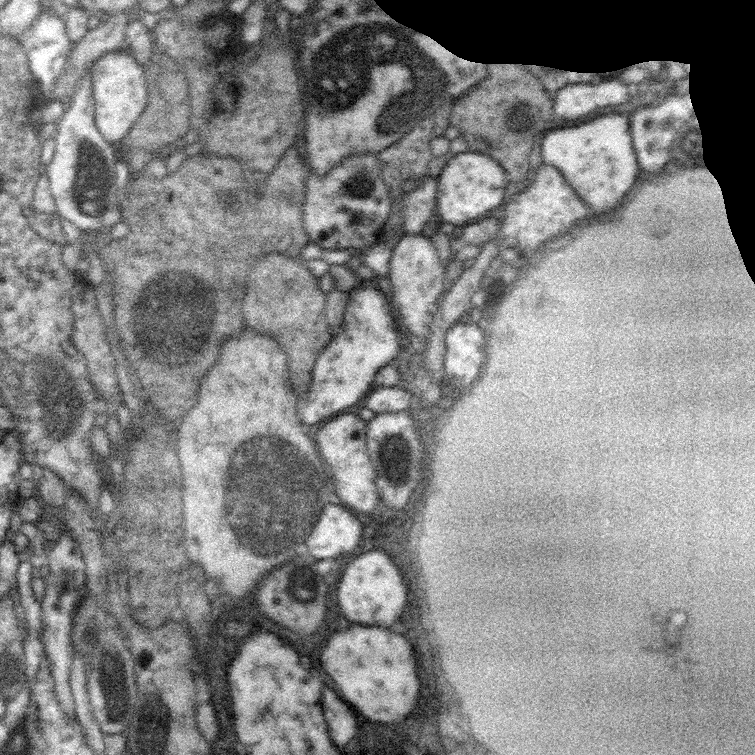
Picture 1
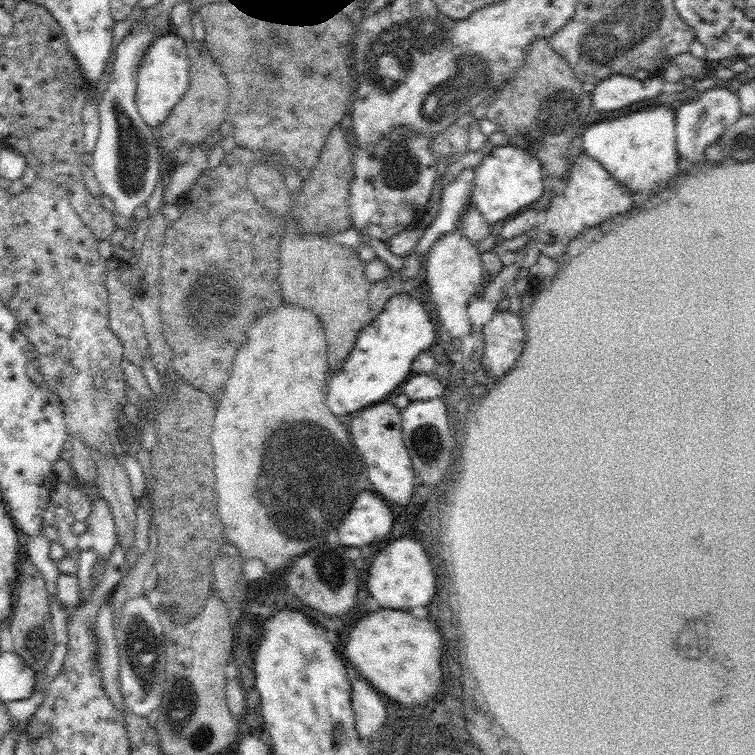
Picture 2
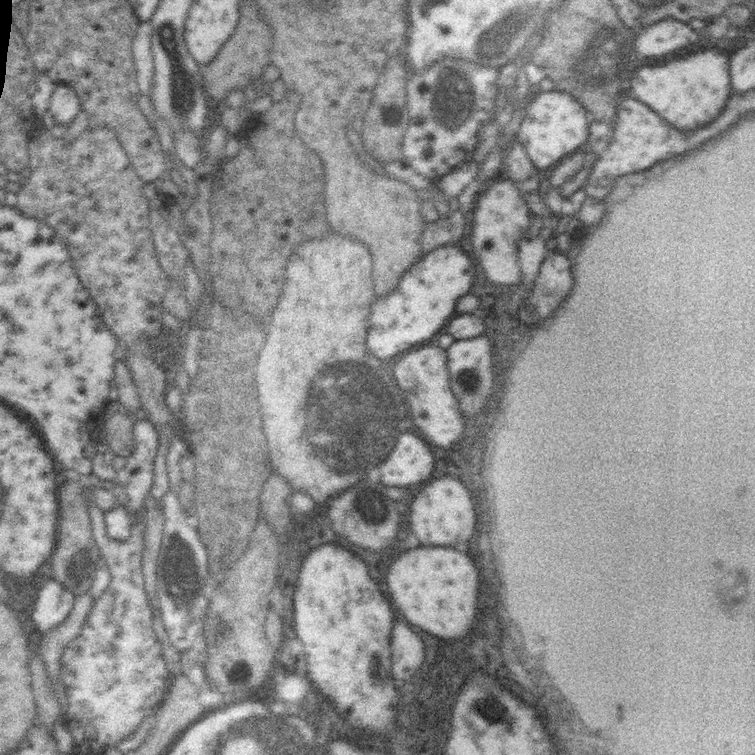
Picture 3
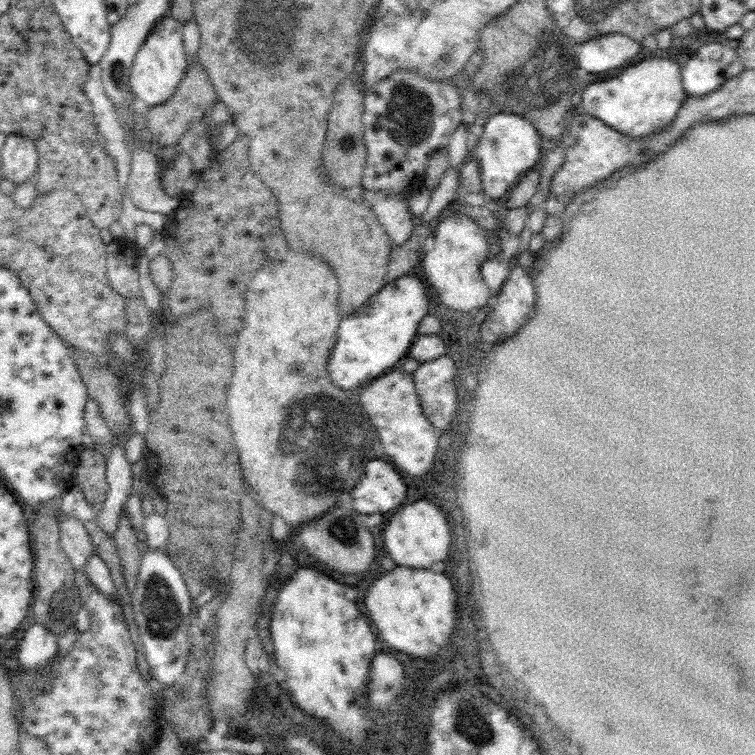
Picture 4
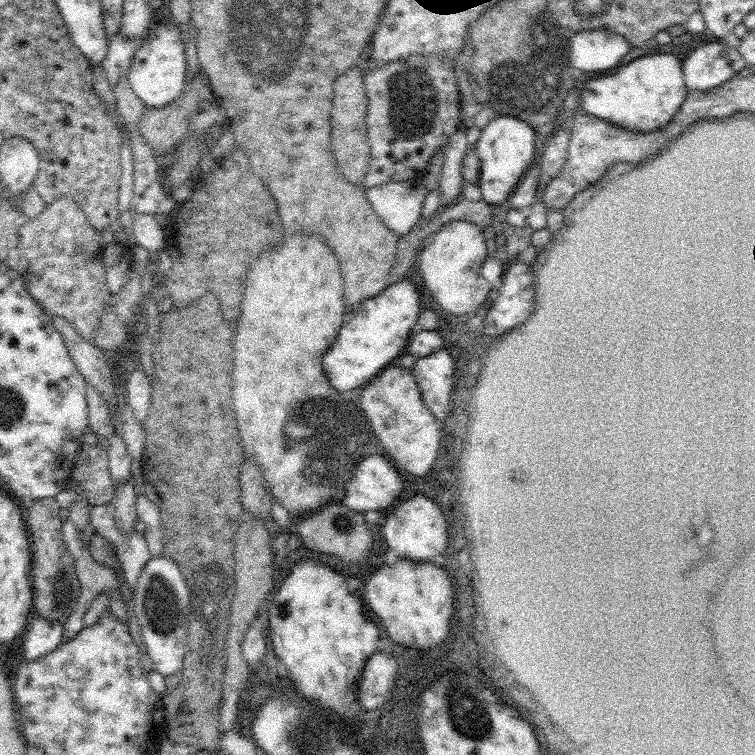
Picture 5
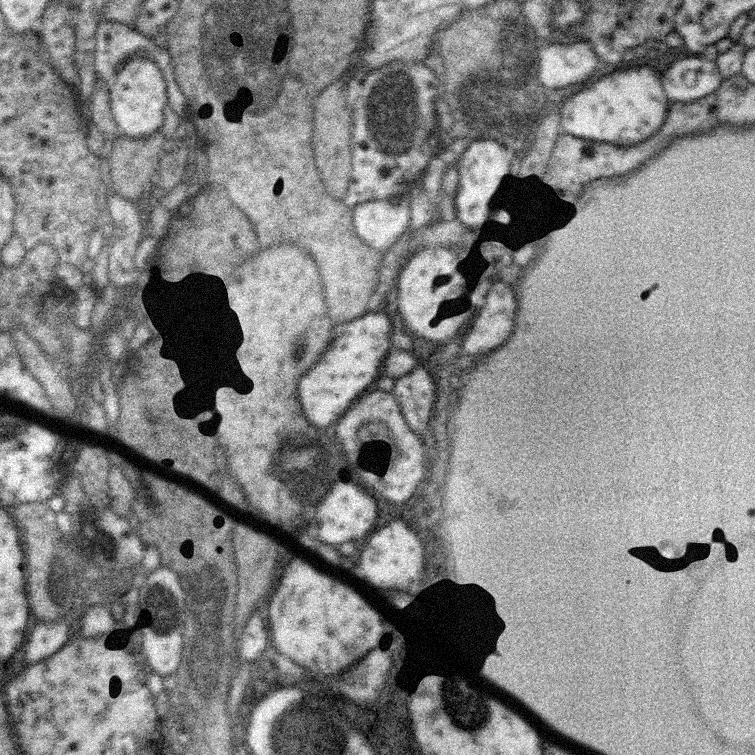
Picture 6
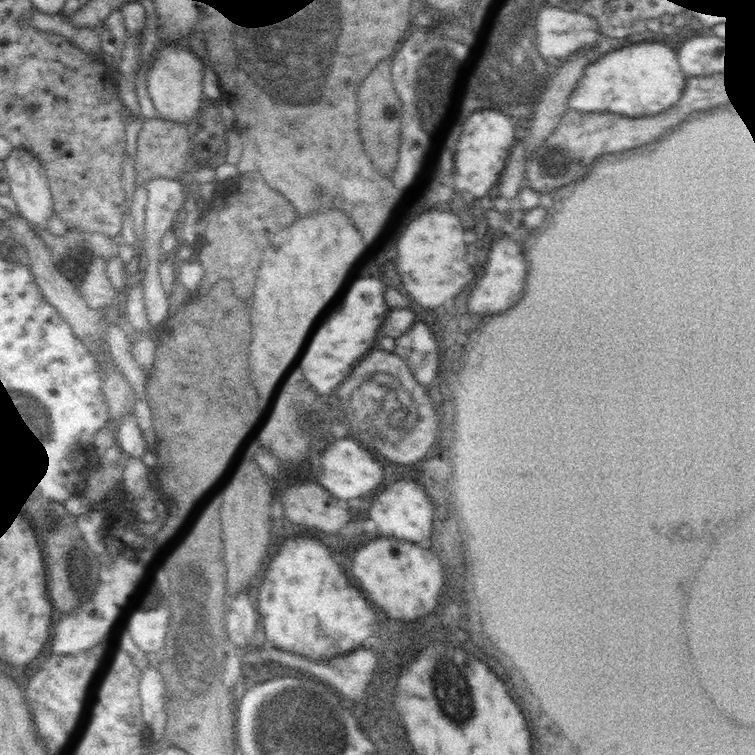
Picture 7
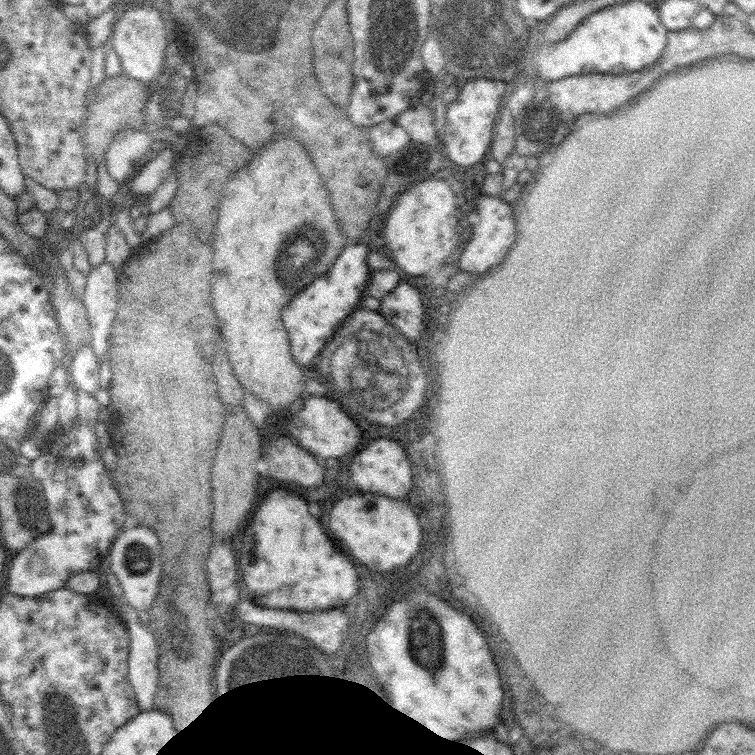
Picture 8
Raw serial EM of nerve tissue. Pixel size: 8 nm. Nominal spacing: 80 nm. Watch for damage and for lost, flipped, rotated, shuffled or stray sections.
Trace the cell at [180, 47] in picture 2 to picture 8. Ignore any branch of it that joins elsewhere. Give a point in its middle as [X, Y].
[140, 37]

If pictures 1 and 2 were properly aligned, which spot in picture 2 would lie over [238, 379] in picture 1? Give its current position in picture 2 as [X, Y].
[274, 367]

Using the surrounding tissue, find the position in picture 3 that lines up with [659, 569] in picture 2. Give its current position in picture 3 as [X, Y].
[701, 518]

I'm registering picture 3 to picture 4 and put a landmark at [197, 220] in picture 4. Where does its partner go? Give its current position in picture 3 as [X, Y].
[239, 181]

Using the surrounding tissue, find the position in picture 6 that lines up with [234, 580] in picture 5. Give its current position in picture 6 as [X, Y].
[233, 581]

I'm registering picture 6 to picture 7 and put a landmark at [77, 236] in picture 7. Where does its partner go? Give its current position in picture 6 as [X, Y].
[43, 269]

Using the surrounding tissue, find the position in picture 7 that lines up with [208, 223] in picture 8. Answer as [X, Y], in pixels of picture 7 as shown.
[248, 274]

